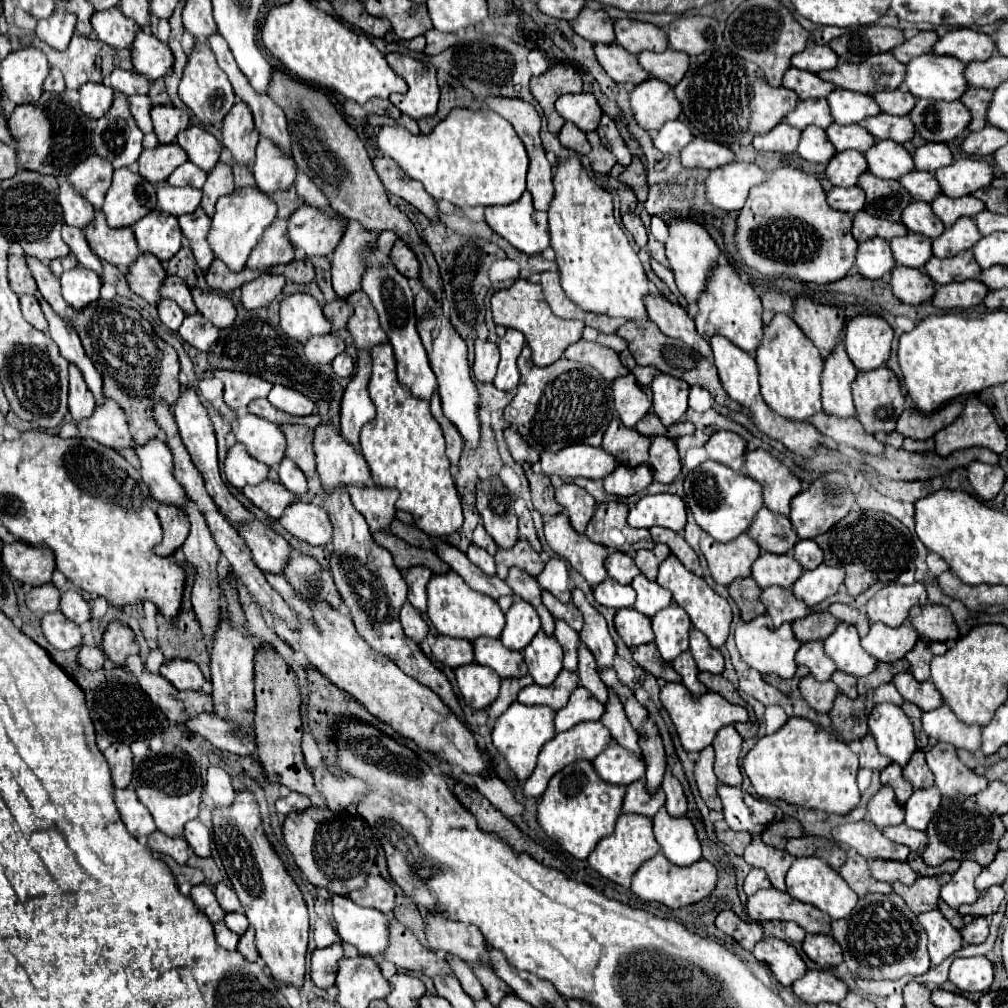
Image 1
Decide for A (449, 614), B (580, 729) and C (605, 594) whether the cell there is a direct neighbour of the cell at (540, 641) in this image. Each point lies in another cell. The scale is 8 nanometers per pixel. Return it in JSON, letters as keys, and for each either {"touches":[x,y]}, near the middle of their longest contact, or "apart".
{"A":"apart","B":"apart","C":"apart"}

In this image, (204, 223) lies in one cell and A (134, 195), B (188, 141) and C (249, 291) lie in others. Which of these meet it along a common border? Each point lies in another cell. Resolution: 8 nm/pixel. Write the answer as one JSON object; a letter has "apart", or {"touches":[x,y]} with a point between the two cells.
{"A":"apart","B":"apart","C":"apart"}

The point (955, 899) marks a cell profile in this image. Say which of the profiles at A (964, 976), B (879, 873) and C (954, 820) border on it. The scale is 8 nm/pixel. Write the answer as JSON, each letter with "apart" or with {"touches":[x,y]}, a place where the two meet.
{"A":"apart","B":"apart","C":{"touches":[973,860]}}

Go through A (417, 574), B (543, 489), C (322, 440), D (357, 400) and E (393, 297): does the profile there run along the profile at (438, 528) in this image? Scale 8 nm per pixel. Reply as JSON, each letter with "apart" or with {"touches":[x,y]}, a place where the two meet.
{"A":"apart","B":"apart","C":{"touches":[367,463]},"D":{"touches":[370,399]},"E":{"touches":[398,377]}}

